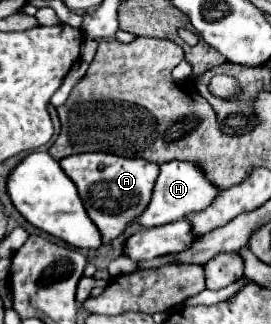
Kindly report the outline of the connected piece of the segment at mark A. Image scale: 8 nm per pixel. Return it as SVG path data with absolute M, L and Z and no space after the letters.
M105 152L67 156L59 164L77 186L79 198L83 200L89 218L101 232L103 244L109 244L113 238L117 238L125 230L125 226L145 210L155 178L159 174L159 166L153 162L141 158L121 158Z

